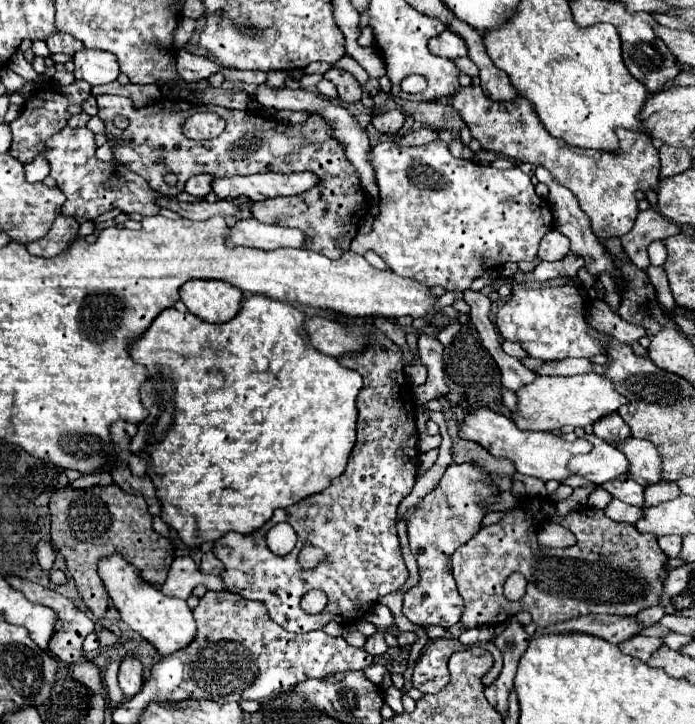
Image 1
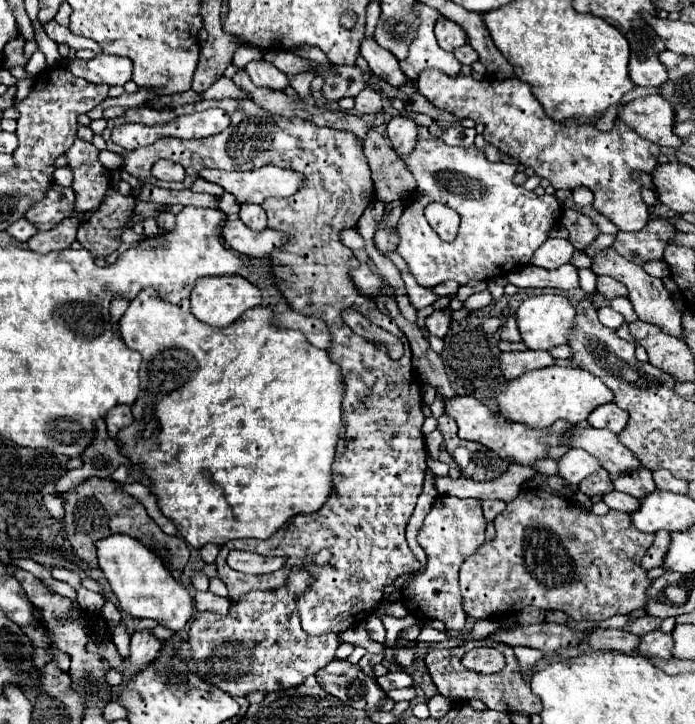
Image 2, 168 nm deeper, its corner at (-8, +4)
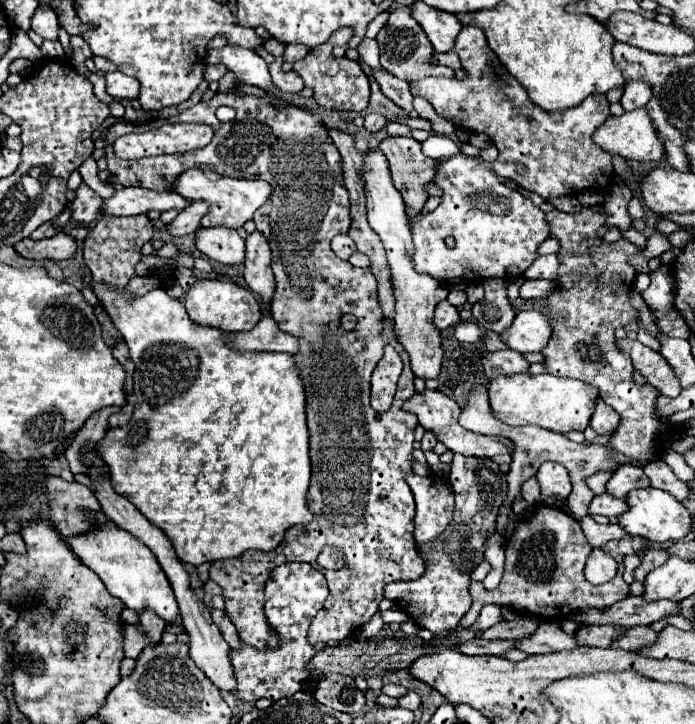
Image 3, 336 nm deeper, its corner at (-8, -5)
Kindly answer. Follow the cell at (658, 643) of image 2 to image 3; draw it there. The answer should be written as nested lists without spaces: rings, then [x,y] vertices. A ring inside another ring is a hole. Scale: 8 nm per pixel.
[[[635,626],[635,628],[625,628],[625,634],[621,634],[617,642],[611,642],[611,648],[639,652],[641,648],[653,644],[655,640],[657,640],[657,634],[649,626]]]

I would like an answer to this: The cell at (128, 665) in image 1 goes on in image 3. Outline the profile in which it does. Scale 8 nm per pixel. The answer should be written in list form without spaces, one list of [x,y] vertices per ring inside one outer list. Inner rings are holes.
[[[143,610],[139,614],[139,624],[143,626],[149,644],[159,644],[161,642],[161,634],[167,628],[167,624],[165,624],[165,620],[157,618],[157,614],[153,614],[153,610]]]

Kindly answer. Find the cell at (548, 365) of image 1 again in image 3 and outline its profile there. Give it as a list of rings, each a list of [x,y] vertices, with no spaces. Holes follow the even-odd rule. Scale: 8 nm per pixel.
[[[497,350],[497,352],[487,352],[481,360],[483,370],[487,374],[489,380],[501,376],[501,374],[519,374],[519,372],[527,372],[529,362],[515,350]]]

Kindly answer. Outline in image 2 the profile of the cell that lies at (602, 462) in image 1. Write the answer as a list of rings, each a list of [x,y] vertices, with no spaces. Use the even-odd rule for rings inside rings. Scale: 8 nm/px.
[[[569,449],[561,459],[559,459],[559,475],[567,483],[581,483],[587,475],[601,471],[601,463],[593,459],[591,453],[585,453],[583,449]]]

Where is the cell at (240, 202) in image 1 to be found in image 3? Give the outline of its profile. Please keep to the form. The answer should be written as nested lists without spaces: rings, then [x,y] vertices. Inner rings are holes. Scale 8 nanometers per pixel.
[[[253,232],[247,236],[247,258],[245,258],[245,282],[261,296],[265,304],[271,304],[275,294],[275,276],[271,270],[271,250],[263,234]]]

